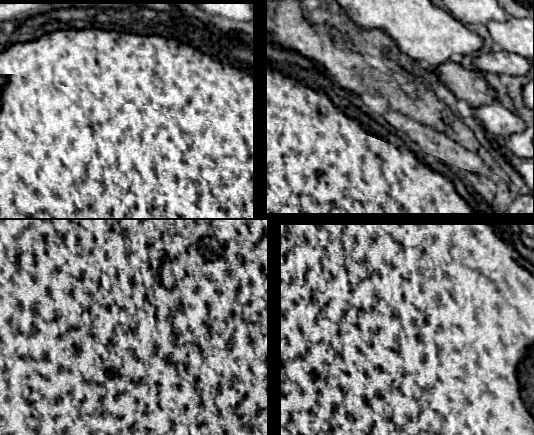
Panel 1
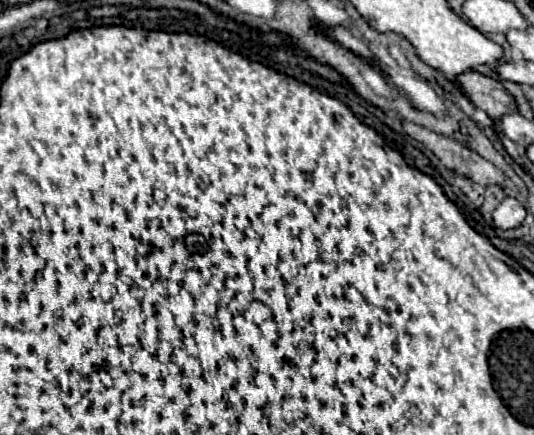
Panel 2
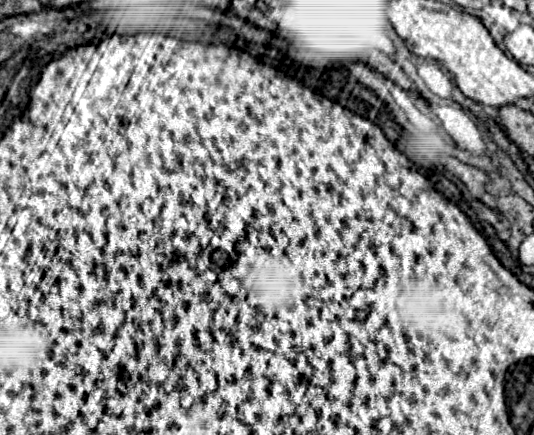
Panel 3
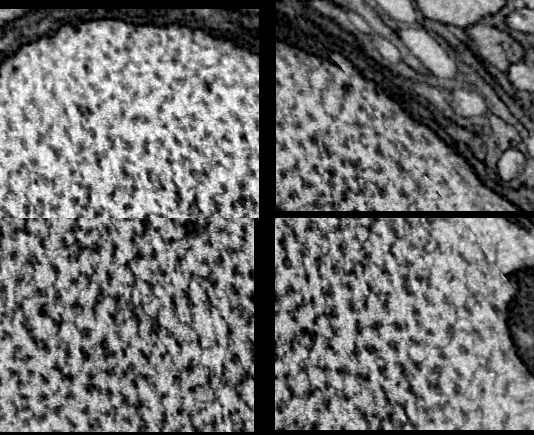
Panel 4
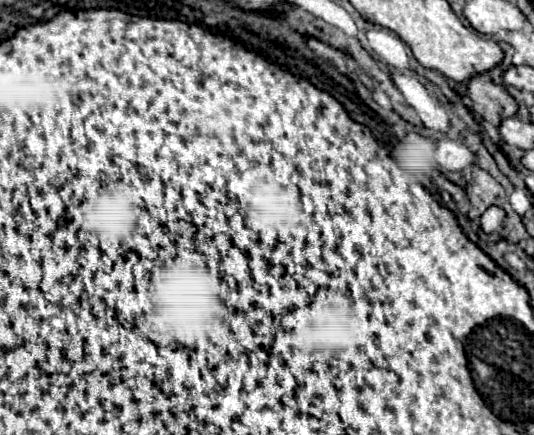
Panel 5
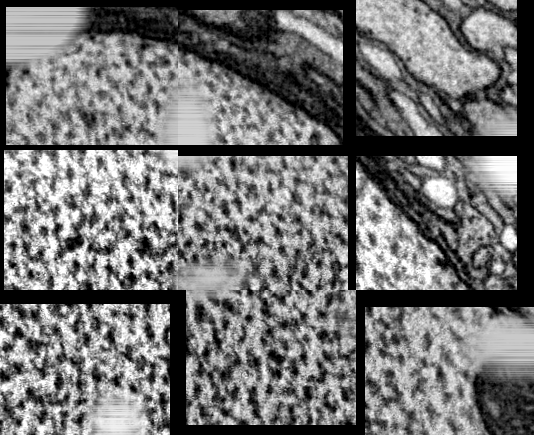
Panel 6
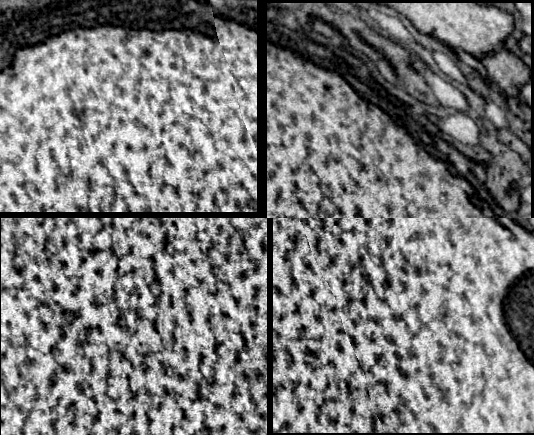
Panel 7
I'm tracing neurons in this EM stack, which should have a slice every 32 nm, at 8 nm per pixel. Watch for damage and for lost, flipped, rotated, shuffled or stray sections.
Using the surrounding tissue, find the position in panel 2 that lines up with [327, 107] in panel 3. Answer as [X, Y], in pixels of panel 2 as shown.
[293, 86]

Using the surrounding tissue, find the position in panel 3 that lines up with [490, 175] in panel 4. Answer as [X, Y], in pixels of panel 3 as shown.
[513, 259]

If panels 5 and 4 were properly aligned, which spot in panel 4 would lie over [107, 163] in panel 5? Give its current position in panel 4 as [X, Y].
[119, 171]

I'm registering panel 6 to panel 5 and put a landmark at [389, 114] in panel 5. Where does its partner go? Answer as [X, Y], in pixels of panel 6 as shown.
[380, 128]

